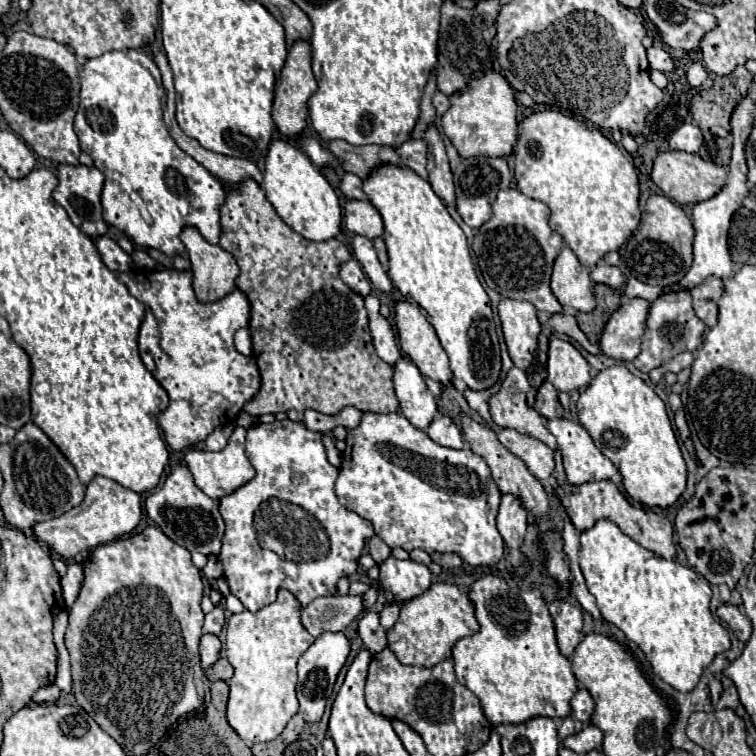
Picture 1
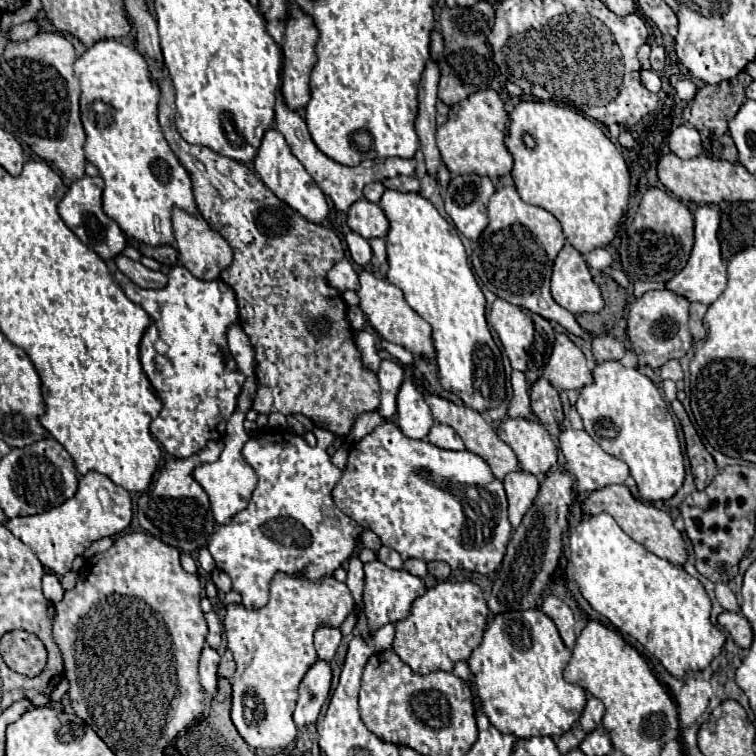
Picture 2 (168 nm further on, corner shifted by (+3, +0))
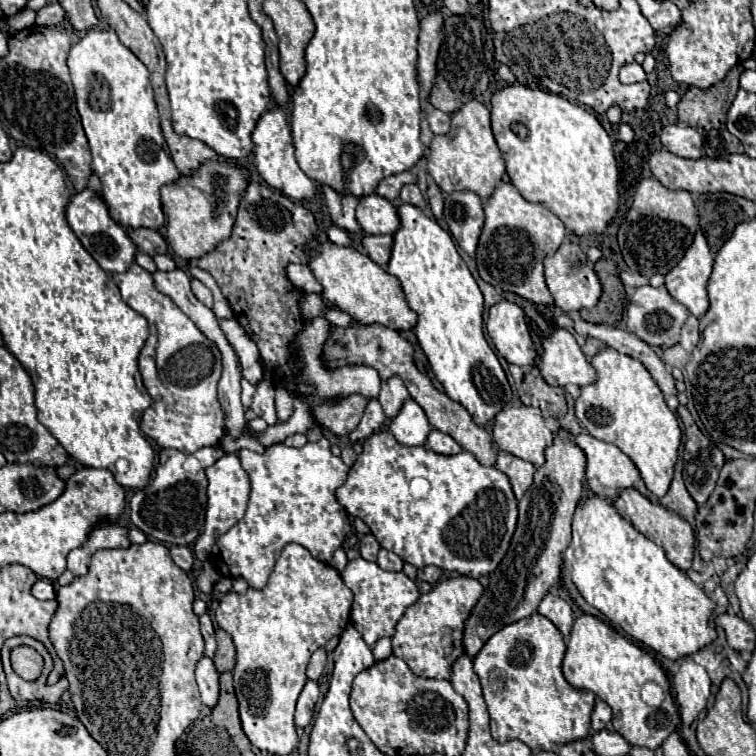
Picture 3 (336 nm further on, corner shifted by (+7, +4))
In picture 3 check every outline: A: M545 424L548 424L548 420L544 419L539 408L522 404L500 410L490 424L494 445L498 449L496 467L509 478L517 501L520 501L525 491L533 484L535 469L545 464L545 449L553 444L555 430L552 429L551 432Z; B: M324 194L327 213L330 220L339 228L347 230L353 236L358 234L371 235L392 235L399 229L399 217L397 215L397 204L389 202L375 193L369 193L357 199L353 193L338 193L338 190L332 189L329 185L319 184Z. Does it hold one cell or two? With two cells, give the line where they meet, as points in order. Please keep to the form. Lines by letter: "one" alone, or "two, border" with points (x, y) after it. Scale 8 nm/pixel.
A: two, border (498, 450), (502, 449), (525, 459), (535, 467)
B: two, border (359, 199), (355, 207), (355, 219), (362, 232)

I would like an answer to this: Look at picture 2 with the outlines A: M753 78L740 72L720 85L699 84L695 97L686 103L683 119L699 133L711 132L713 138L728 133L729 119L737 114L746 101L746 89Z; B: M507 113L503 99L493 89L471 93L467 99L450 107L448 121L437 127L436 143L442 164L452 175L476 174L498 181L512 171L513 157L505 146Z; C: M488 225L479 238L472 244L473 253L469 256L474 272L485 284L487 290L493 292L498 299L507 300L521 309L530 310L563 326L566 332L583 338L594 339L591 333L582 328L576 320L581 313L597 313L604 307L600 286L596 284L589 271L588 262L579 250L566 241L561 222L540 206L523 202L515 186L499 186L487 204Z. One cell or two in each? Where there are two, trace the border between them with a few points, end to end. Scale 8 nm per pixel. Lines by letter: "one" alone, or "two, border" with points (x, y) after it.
A: one
B: one
C: two, border (566, 241), (554, 257), (549, 290), (551, 296), (562, 307), (575, 315)

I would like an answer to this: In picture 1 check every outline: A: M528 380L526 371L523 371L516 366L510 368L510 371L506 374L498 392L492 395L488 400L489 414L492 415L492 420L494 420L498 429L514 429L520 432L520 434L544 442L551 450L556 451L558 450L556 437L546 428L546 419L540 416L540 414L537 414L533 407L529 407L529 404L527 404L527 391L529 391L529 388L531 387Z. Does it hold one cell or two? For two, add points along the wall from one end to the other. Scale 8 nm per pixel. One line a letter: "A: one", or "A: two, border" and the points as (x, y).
A: one

